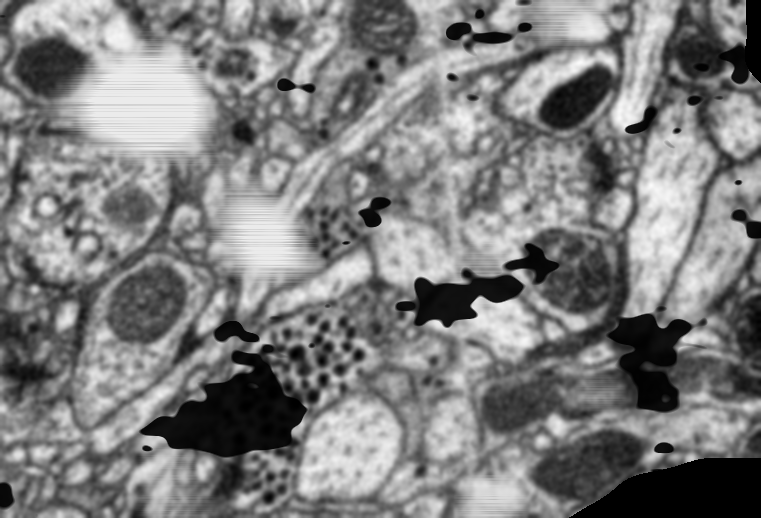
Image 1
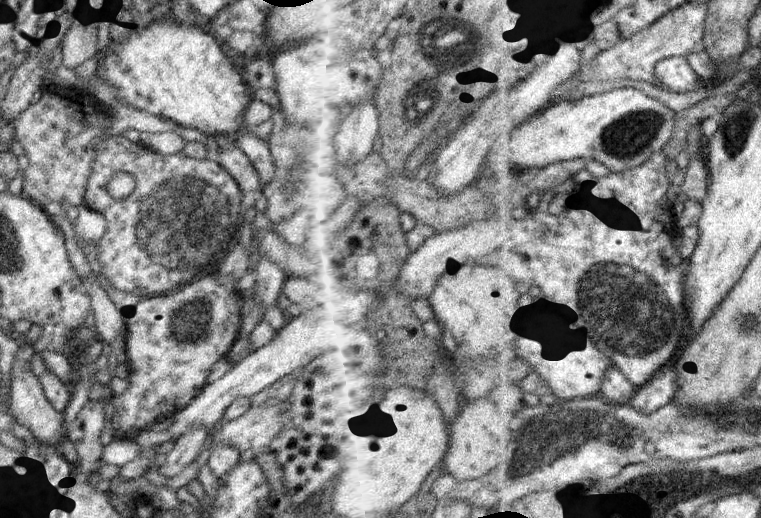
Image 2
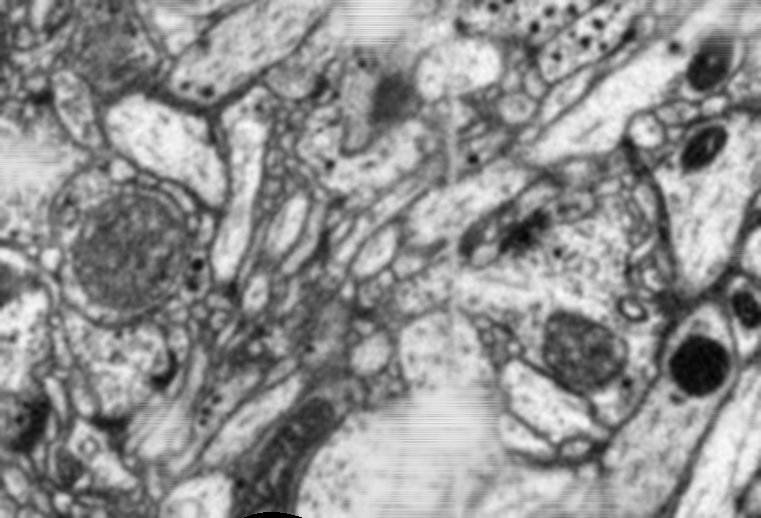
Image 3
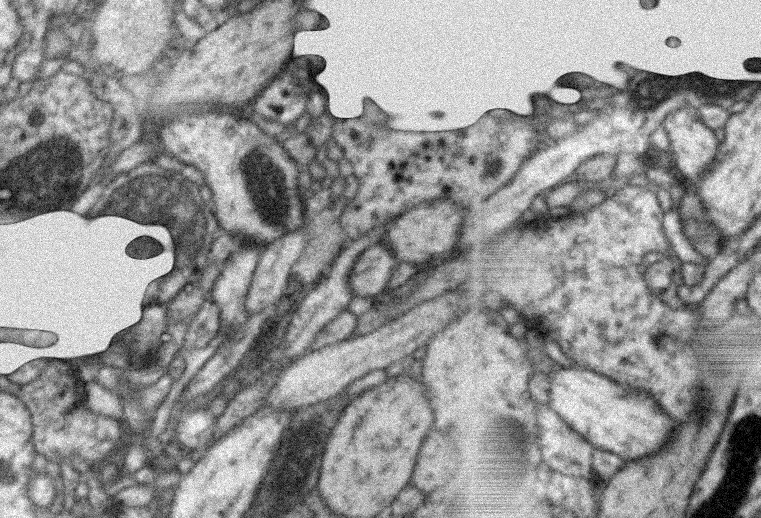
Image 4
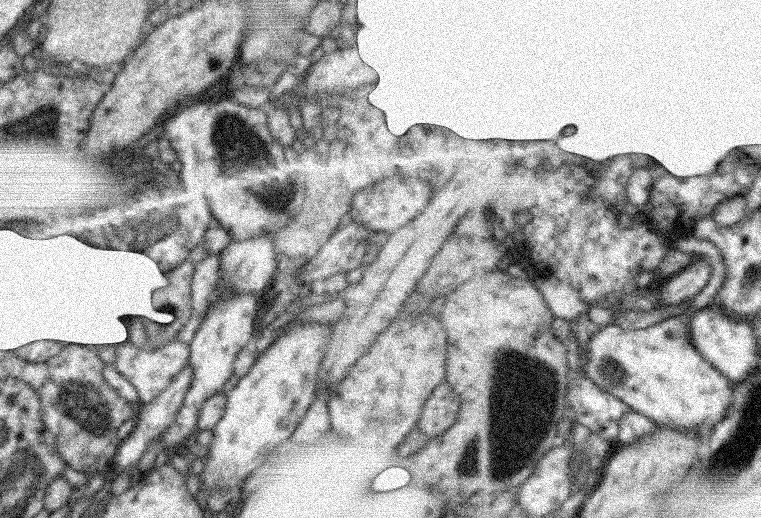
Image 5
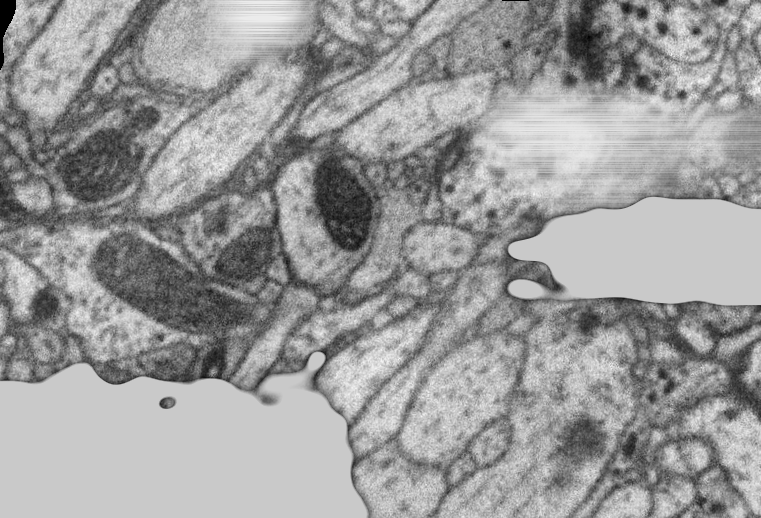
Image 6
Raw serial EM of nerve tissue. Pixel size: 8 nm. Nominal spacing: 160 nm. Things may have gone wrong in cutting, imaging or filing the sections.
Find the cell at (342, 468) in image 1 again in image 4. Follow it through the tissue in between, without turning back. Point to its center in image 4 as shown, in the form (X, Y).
(371, 453)

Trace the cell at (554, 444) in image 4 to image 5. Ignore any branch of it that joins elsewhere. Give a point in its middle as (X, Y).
(602, 411)

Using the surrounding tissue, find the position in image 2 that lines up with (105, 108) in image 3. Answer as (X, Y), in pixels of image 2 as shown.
(158, 77)

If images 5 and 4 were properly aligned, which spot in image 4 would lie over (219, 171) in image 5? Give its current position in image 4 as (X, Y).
(238, 196)

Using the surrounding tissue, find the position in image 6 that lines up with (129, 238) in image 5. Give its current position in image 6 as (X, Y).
(203, 254)

